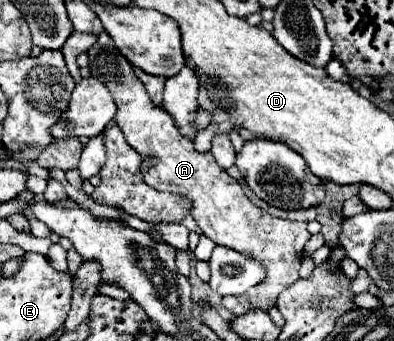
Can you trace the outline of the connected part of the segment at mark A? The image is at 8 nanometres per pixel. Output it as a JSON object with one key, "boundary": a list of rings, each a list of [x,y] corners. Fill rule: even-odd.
{"boundary":[[[94,44],[88,48],[88,56],[90,56],[88,68],[92,76],[98,78],[116,100],[118,106],[114,116],[116,124],[120,126],[126,142],[144,158],[142,172],[146,184],[154,186],[154,190],[190,196],[190,200],[194,200],[192,218],[196,220],[204,236],[208,236],[218,246],[246,252],[262,260],[262,264],[266,266],[268,278],[238,298],[224,298],[222,300],[224,308],[228,308],[234,316],[242,316],[250,310],[266,312],[272,306],[276,306],[278,294],[286,290],[290,284],[294,284],[294,280],[298,280],[302,250],[310,238],[306,222],[290,222],[274,218],[266,214],[262,208],[254,206],[242,192],[242,186],[216,164],[210,152],[198,154],[192,142],[182,138],[178,128],[174,128],[174,120],[166,116],[166,110],[152,106],[150,98],[146,96],[144,84],[134,74],[130,62],[114,46]]]}

